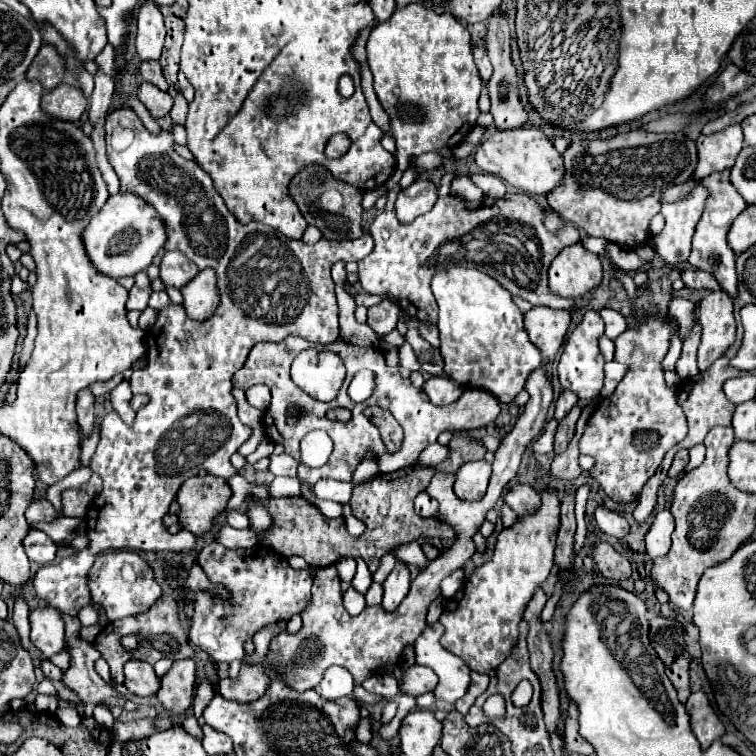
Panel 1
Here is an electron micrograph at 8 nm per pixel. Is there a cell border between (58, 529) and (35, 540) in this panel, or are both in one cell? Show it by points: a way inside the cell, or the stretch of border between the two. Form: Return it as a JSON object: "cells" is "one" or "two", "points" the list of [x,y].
{"cells":"two","points":[[31,529],[41,530],[41,532],[45,532],[45,534],[48,534],[48,536],[52,538],[53,542],[55,542],[55,544],[58,545]]}

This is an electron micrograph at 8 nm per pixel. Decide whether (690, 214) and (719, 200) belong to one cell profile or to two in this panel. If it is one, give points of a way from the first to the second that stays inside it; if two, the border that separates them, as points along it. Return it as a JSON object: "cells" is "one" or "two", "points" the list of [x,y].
{"cells":"two","points":[[687,264],[695,227],[702,217],[710,195],[710,191],[701,183]]}

